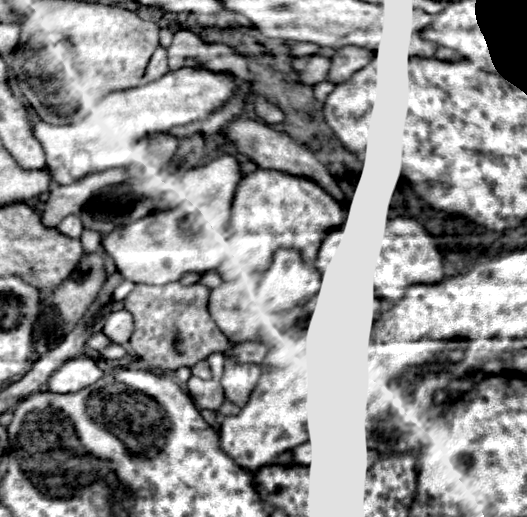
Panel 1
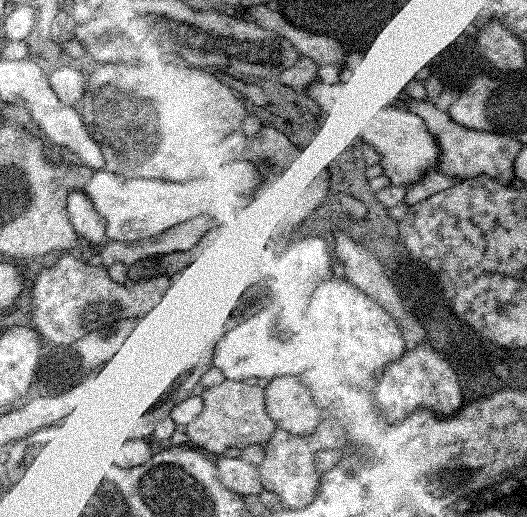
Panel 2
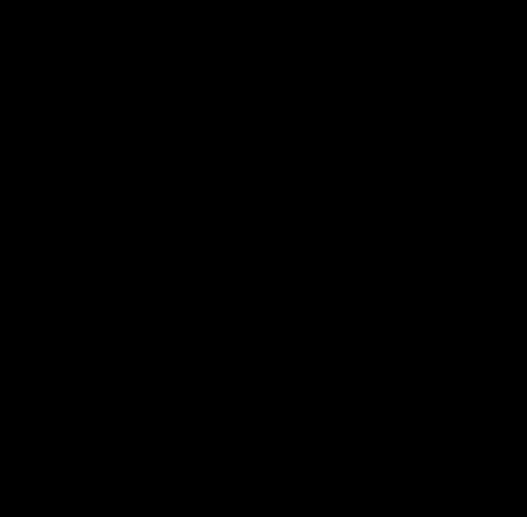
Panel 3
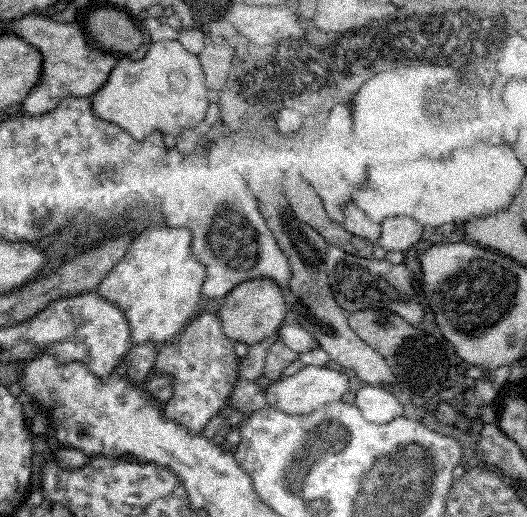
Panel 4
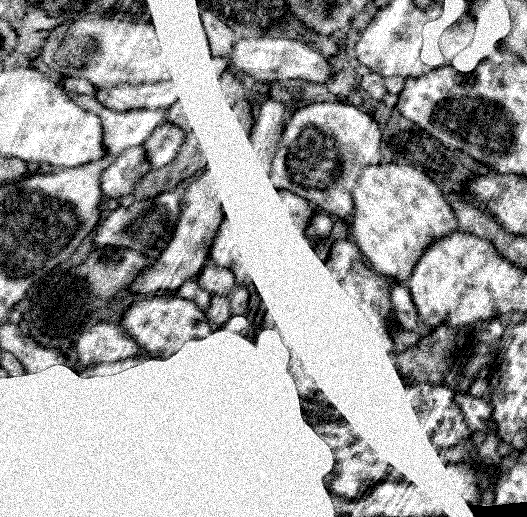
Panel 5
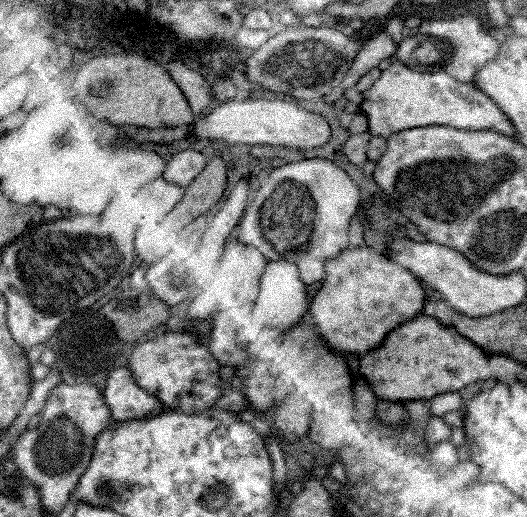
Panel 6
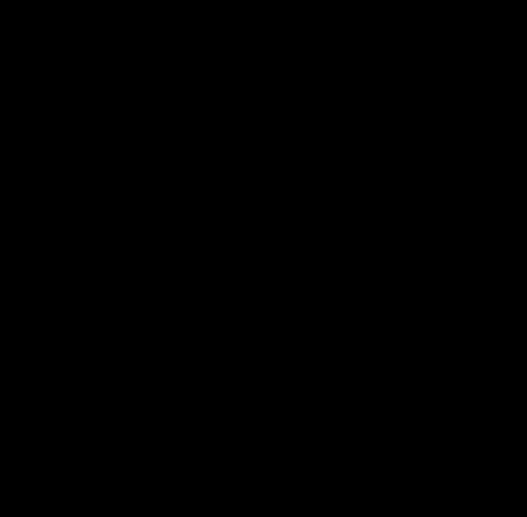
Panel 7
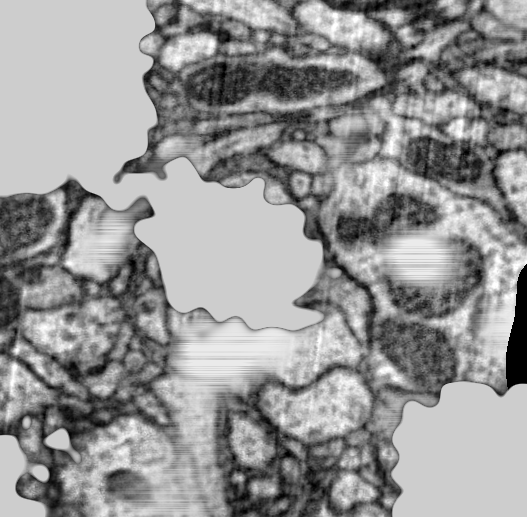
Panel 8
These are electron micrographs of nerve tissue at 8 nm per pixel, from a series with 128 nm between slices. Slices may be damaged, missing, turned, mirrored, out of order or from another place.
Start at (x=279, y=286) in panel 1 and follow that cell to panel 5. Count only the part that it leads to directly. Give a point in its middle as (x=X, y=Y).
(x=405, y=314)

